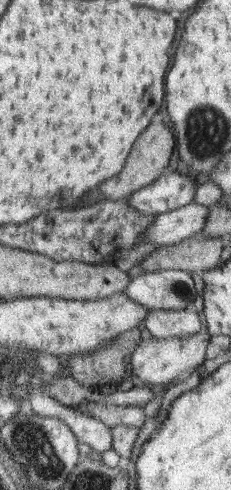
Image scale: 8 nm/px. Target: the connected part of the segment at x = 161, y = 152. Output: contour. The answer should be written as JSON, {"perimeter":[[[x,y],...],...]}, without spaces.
{"perimeter":[[[151,124],[147,132],[143,132],[129,158],[127,158],[127,164],[125,168],[113,178],[113,180],[105,180],[101,184],[101,192],[105,194],[105,198],[112,198],[113,200],[118,199],[121,196],[129,198],[134,192],[140,191],[143,187],[149,186],[152,182],[155,182],[162,174],[163,170],[167,168],[171,156],[173,156],[173,148],[176,145],[176,138],[174,132],[167,124]]]}

